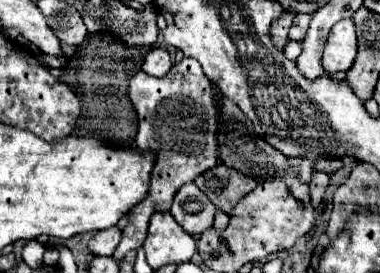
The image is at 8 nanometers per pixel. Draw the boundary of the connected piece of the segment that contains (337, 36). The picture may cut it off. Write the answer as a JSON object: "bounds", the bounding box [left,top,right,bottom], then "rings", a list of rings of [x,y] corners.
{"bounds":[323,18,357,72],"rings":[[[351,18],[341,20],[331,28],[331,36],[327,38],[323,50],[323,68],[327,72],[347,72],[357,54],[357,36],[355,24]]]}

